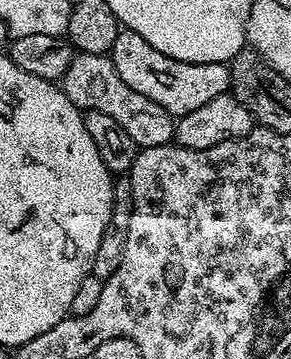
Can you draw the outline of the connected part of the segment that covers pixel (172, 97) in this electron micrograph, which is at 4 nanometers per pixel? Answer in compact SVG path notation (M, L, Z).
M129 30L119 31L108 55L116 66L116 74L120 74L120 78L124 78L124 82L128 82L136 94L152 98L156 106L164 106L164 110L168 110L168 114L175 118L192 114L192 110L212 102L212 98L220 98L230 92L229 63L184 62L168 58L168 54L160 54L156 46L148 46L140 34Z

